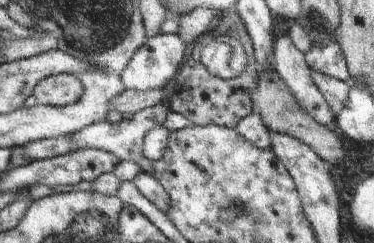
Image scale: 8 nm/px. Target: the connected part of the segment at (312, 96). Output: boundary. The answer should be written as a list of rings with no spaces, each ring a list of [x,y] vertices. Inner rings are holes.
[[[287,35],[276,39],[272,46],[272,70],[284,85],[295,105],[317,125],[327,127],[336,117],[316,90],[308,76],[302,54],[294,48]]]

